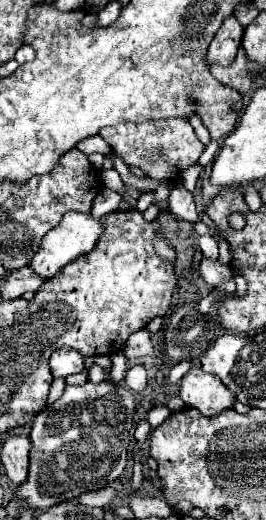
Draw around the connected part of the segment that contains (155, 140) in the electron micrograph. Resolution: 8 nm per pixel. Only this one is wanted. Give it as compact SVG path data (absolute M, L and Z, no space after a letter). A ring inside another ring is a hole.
M169 118L169 120L151 120L151 122L141 122L139 126L135 122L121 122L117 126L101 128L99 136L111 146L111 150L123 158L127 166L139 166L147 176L157 178L157 180L179 180L181 172L187 166L197 164L201 152L205 146L199 142L193 126L185 118ZM157 146L165 148L165 160L149 160L149 152Z

